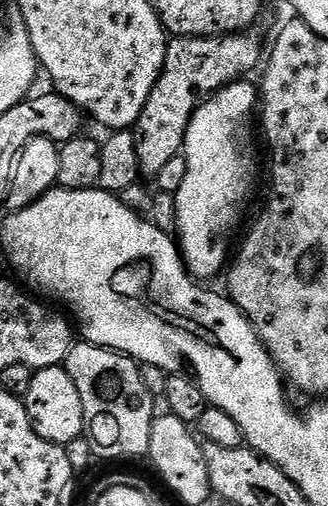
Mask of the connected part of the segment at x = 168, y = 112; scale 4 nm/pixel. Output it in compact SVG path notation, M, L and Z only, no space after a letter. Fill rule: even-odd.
M223 34L221 36L180 36L166 46L166 57L160 78L148 94L148 102L132 133L136 146L138 170L143 177L157 178L160 169L171 158L183 155L186 131L194 111L209 96L214 96L226 84L249 77L254 67L264 60L264 48L254 34Z

